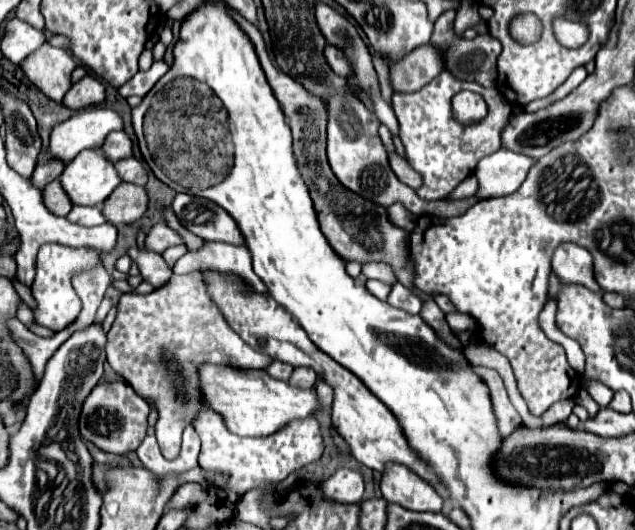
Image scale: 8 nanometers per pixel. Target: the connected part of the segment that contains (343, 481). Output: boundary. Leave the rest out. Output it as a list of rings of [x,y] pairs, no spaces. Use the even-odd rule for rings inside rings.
[[[339,467],[331,477],[321,483],[323,495],[335,503],[361,503],[363,477],[355,469]]]

